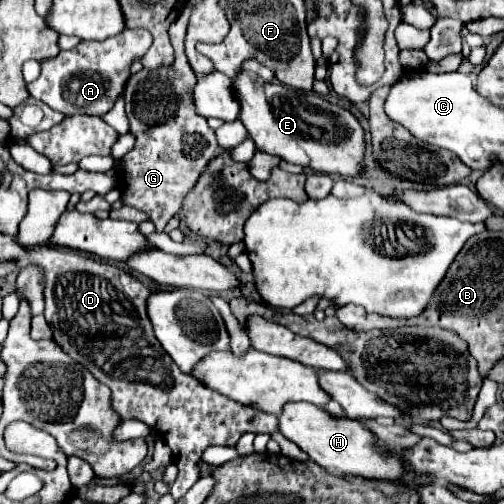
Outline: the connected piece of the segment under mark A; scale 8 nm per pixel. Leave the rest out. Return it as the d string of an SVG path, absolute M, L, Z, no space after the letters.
M143 28L123 30L121 34L107 38L103 42L81 42L73 50L61 50L59 56L45 60L41 66L41 76L27 84L29 94L35 98L49 96L51 100L41 100L53 110L71 116L71 114L97 114L103 116L107 110L113 108L117 94L123 92L125 82L129 80L131 72L129 66L133 60L141 58L151 44L151 34Z

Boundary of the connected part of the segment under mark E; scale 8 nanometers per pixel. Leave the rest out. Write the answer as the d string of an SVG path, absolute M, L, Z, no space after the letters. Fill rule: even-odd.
M241 72L235 80L235 92L241 104L241 122L245 124L249 136L257 144L257 150L279 156L285 162L311 168L313 172L323 174L341 174L341 176L359 176L363 172L363 154L365 154L365 130L359 120L345 108L325 100L315 90L301 92L283 84L269 84L269 90L263 90L261 84L253 80L251 74Z

